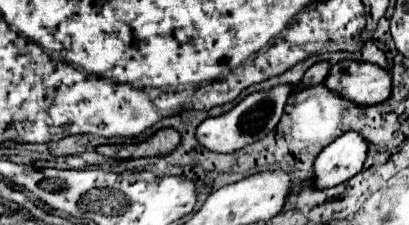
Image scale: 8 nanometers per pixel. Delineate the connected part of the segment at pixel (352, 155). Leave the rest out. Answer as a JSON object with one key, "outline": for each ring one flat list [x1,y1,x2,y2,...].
{"outline":[[348,131,332,141,316,155,312,163,314,189,322,191,328,187,336,187,346,179,354,177,362,169,366,151,368,143,354,131]]}

